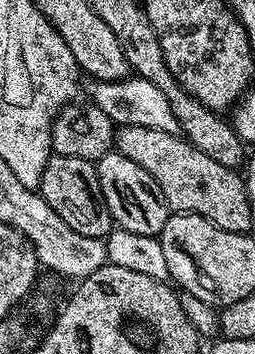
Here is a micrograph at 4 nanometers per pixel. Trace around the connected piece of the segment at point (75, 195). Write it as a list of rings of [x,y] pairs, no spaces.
[[[51,154],[44,165],[40,194],[52,209],[56,209],[64,225],[72,225],[72,229],[76,229],[76,233],[84,233],[84,237],[105,240],[116,226],[112,213],[108,213],[104,193],[100,193],[98,168],[89,159]]]

